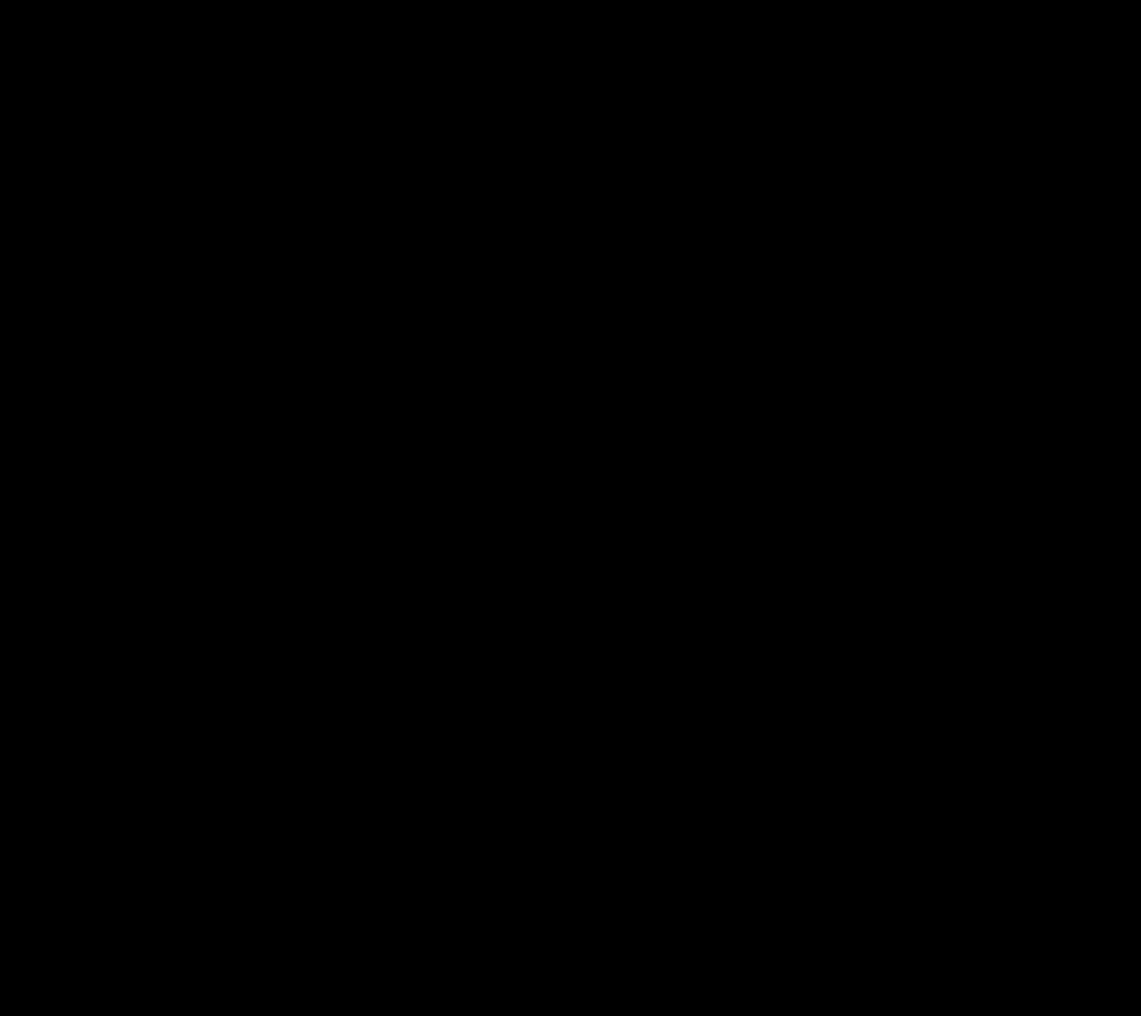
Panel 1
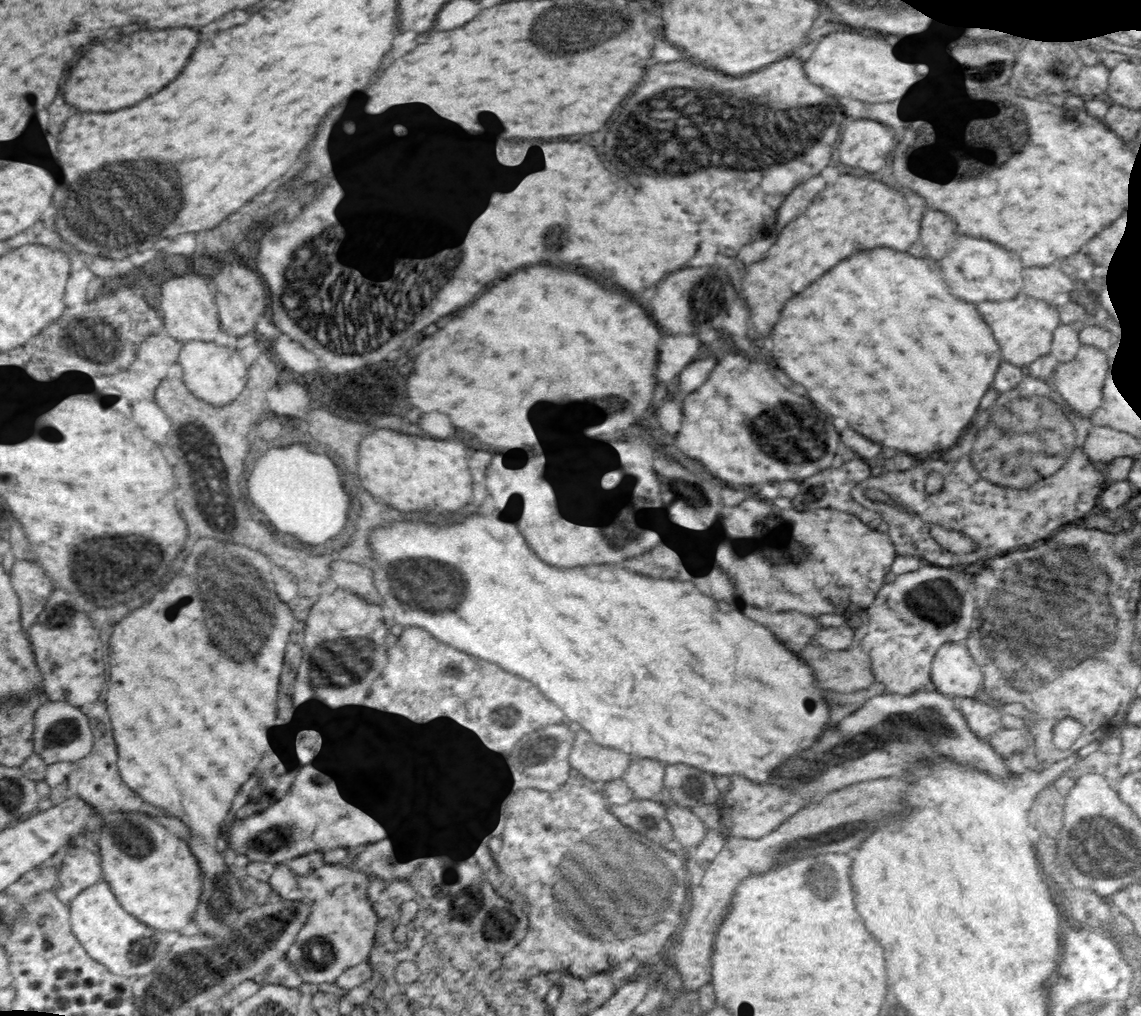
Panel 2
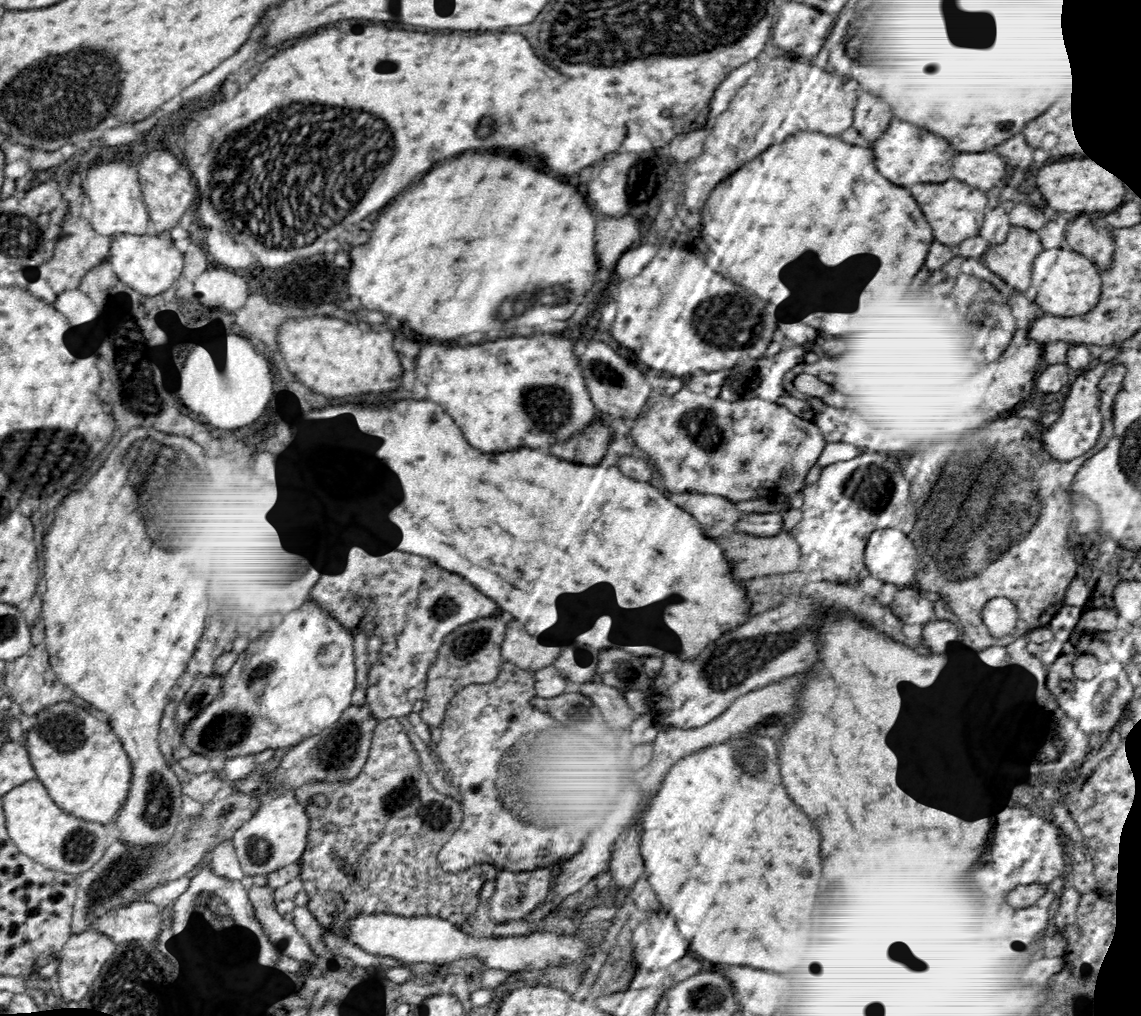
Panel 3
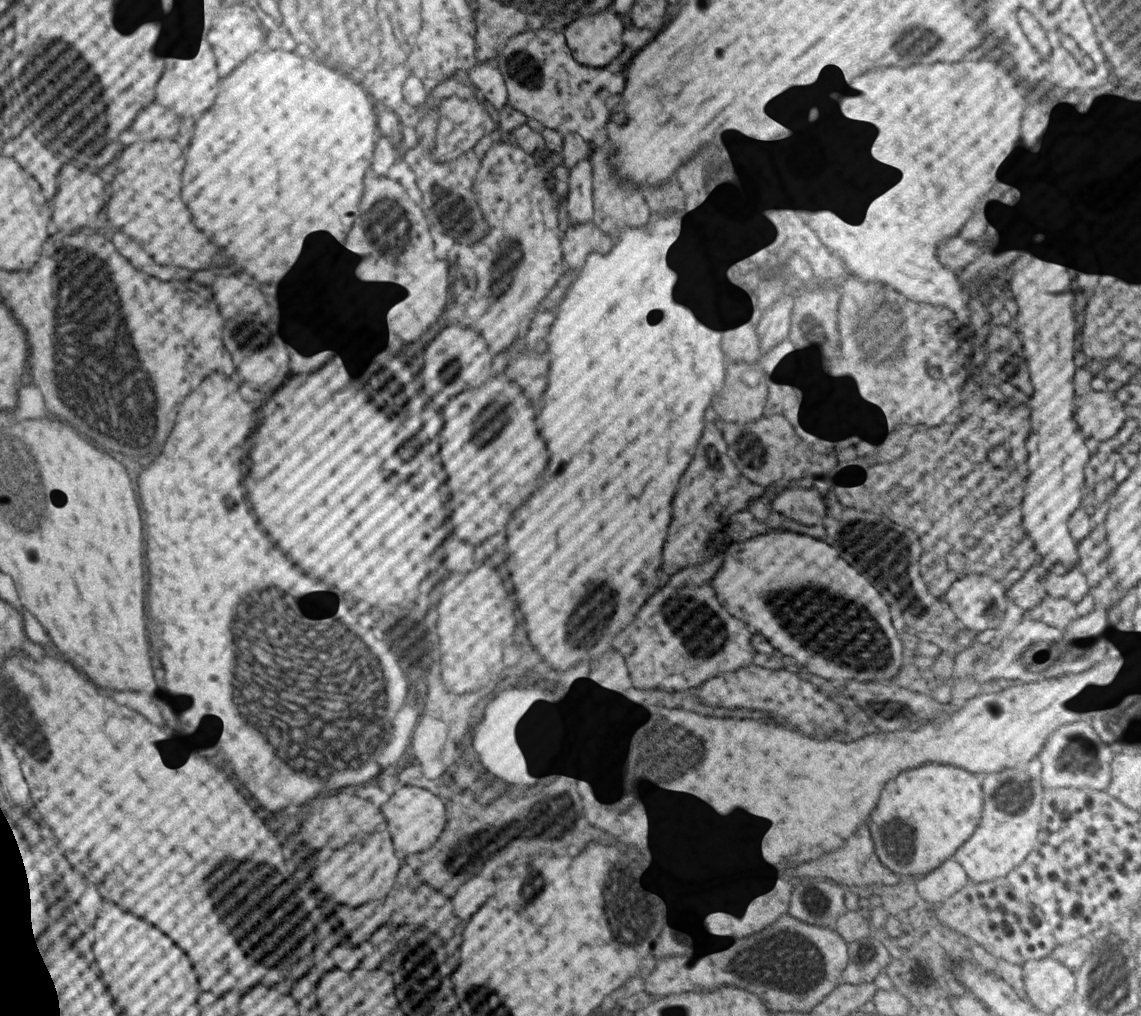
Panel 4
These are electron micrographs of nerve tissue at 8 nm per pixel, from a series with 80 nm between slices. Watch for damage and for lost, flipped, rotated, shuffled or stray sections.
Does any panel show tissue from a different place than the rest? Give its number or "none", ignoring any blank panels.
none

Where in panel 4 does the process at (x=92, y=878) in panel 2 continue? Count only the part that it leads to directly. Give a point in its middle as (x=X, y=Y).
(x=950, y=877)

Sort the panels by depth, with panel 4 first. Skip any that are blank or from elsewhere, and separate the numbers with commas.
4, 3, 2

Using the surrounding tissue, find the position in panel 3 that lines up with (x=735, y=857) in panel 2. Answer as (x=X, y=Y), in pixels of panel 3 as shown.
(x=674, y=748)

